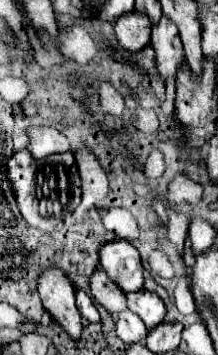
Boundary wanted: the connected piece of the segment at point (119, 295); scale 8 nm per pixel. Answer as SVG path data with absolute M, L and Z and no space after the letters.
M99 266L93 276L89 278L89 288L91 288L91 296L109 312L109 314L119 314L121 310L127 308L125 302L125 294L119 290L119 286L115 286L107 274L101 272L103 268Z

